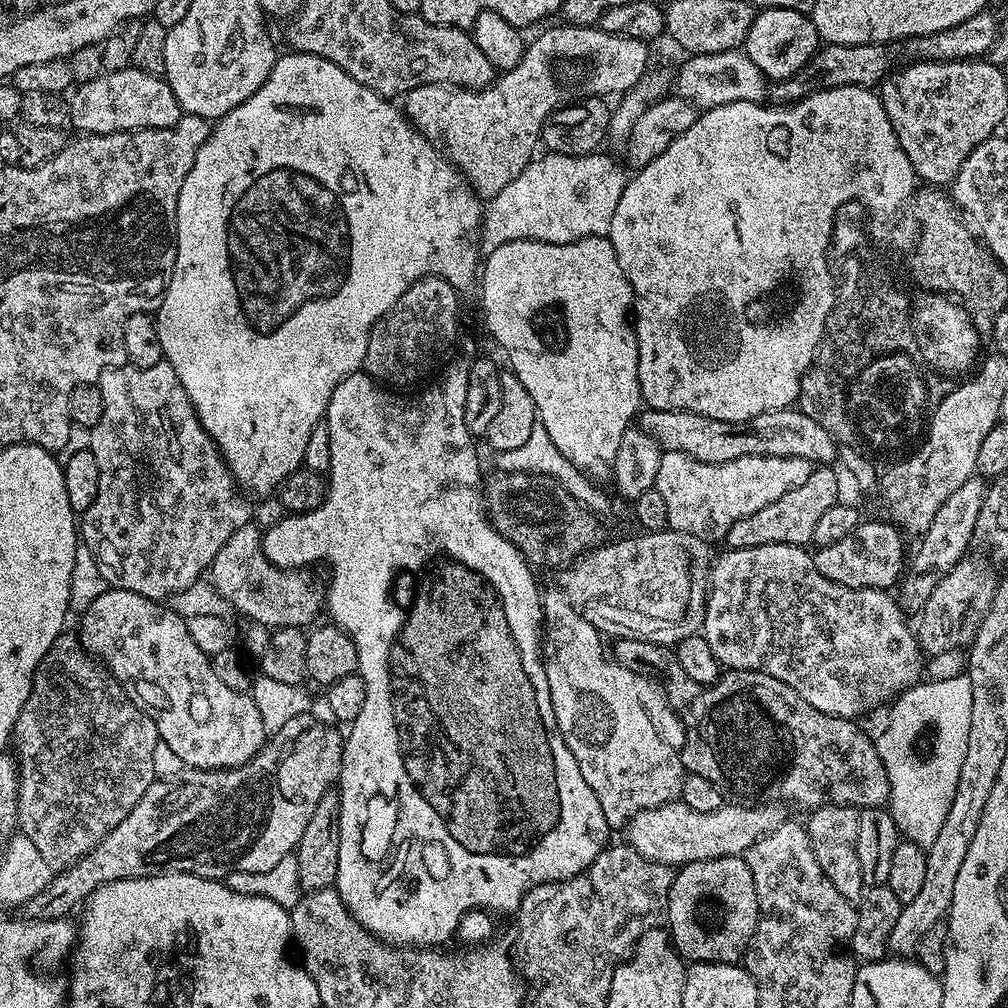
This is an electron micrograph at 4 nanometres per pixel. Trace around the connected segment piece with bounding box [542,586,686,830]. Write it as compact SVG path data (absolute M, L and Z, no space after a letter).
M553 586L549 592L545 591L542 603L542 659L558 730L570 754L574 754L578 770L582 770L582 778L586 778L586 786L594 790L598 806L602 806L602 814L606 814L609 829L623 829L642 810L671 804L679 797L686 775L680 757L684 748L683 723L669 697L663 691L660 693L649 677L639 676L634 670L626 670L626 666L606 655L606 644L604 648L601 632L590 626L582 614L578 614L570 598L566 598L563 588Z

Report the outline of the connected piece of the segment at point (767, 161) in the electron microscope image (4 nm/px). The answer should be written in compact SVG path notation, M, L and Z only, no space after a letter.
M842 86L841 88L827 88L821 92L811 92L801 100L795 100L792 104L783 106L767 106L763 103L754 102L730 102L730 106L718 106L701 111L697 115L694 126L686 130L686 134L678 134L654 162L639 169L635 174L627 177L622 198L618 198L618 207L614 210L614 219L610 222L610 230L607 240L614 246L614 254L618 254L618 266L626 274L626 278L632 284L632 306L634 313L634 327L636 330L636 345L638 346L638 382L640 383L640 398L648 408L658 410L670 410L671 412L693 412L702 414L706 418L718 418L722 422L746 422L746 418L754 418L758 414L773 412L779 408L790 408L797 403L800 394L800 379L798 370L808 364L808 359L812 357L812 344L816 344L816 336L820 336L821 325L824 321L825 312L828 311L829 301L832 300L832 284L829 284L827 268L823 264L823 248L827 244L829 220L837 204L848 197L857 196L867 201L871 209L876 212L886 212L889 209L897 209L907 205L913 199L918 188L918 177L914 166L910 166L910 158L906 158L906 150L898 142L894 134L894 126L890 126L890 118L886 118L886 110L882 106L879 95L872 88L859 88L858 86Z

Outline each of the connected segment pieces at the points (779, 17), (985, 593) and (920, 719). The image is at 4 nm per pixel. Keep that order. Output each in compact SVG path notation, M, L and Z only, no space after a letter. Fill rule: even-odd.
M761 8L755 13L742 50L769 81L779 82L797 76L812 61L821 44L811 15L785 8Z
M965 558L958 562L958 566L954 566L954 570L950 570L950 574L946 574L938 582L938 586L934 586L934 591L930 594L926 606L918 613L917 624L914 624L914 635L921 653L925 657L944 656L947 652L956 652L967 649L972 643L972 639L976 636L976 627L982 622L982 618L986 618L986 610L990 610L990 602L994 602L994 594L996 593L996 581L998 579L997 569L992 569L993 565L987 559L972 560L973 558Z
M966 674L927 680L906 689L891 701L892 713L880 736L875 737L878 757L889 776L886 807L892 813L901 837L925 846L938 838L942 822L946 822L950 802L954 802L970 739L970 710L974 706L970 678ZM924 732L932 735L925 756L916 749L916 743L923 738Z

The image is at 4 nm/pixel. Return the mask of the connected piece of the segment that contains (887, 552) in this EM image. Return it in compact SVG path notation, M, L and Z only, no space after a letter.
M884 518L867 520L859 523L846 538L817 547L812 552L814 566L818 566L818 574L822 574L822 578L830 578L830 582L838 582L842 586L895 589L904 568L901 529Z

